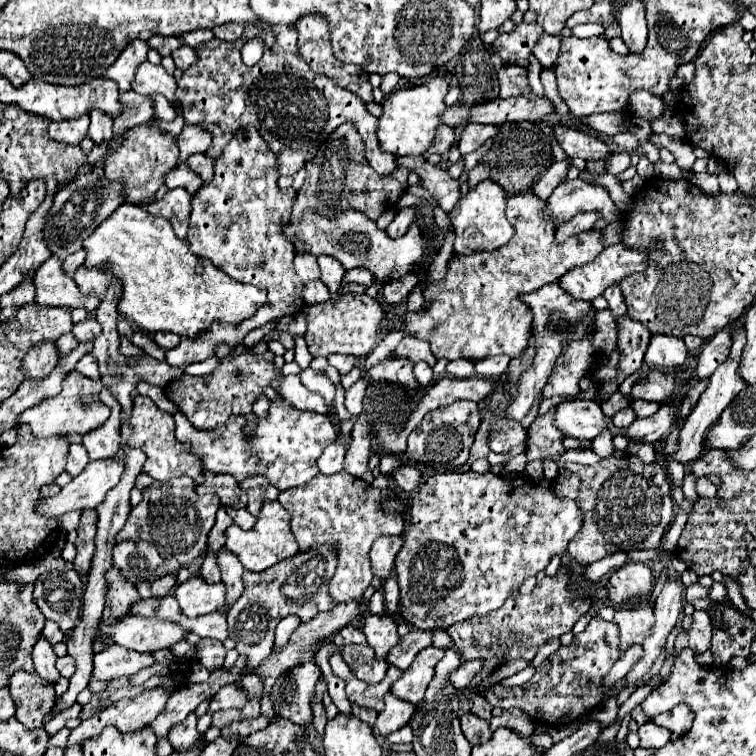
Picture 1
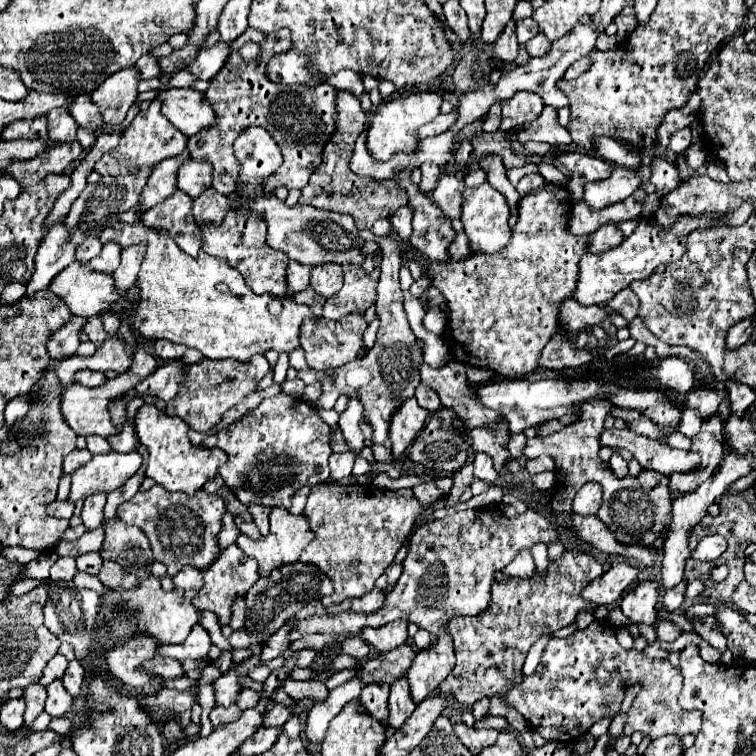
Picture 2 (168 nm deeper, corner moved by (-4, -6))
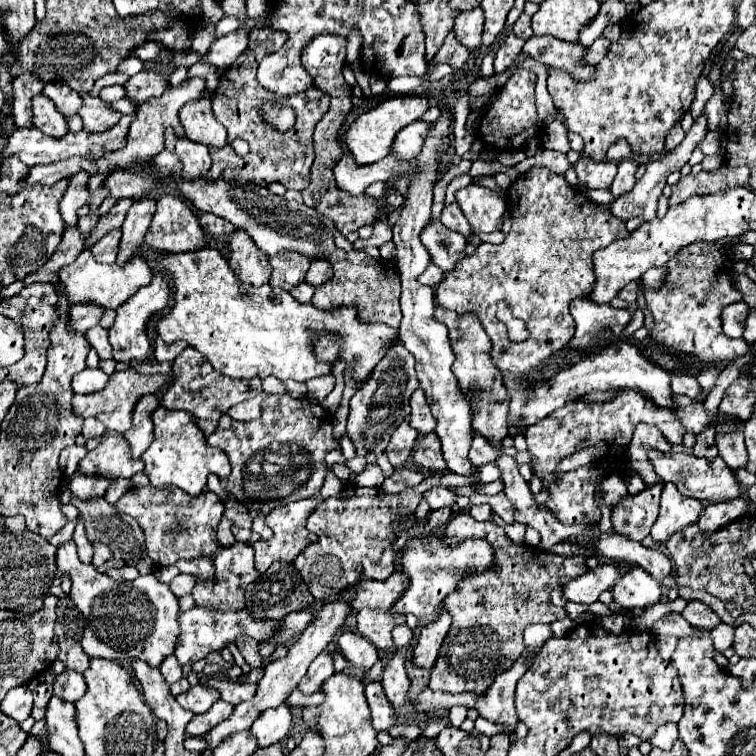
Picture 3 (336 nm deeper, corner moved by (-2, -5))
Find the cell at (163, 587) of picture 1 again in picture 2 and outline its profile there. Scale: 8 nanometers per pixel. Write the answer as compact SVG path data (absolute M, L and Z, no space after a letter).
M184 567L178 575L174 575L174 583L178 589L194 589L198 591L202 585L204 585L204 577L202 577L202 571L196 569L196 567Z

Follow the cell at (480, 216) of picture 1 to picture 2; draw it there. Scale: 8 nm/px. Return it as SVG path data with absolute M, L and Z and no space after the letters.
M482 183L480 187L466 187L464 189L464 203L462 203L462 225L470 239L472 251L484 251L484 253L498 253L510 239L508 229L508 203L506 199L488 183Z

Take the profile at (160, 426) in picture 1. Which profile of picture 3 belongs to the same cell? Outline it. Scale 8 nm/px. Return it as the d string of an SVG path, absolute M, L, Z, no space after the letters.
M160 406L152 412L152 422L154 440L142 454L142 460L146 464L144 474L150 478L152 486L178 486L184 492L198 496L206 488L208 474L216 474L220 478L226 478L230 474L230 462L226 454L220 448L206 444L202 430L192 424L190 414L186 414L184 410L166 410Z

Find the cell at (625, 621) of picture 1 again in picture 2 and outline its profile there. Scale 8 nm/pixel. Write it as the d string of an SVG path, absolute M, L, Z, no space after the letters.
M652 579L640 581L632 591L620 599L620 609L634 623L650 625L656 619L656 607L660 603L660 583Z

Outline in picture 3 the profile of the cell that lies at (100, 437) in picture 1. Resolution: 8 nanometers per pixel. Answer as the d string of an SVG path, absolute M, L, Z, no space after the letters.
M86 418L84 420L84 428L82 428L82 436L86 440L92 440L96 436L102 436L106 432L106 428L102 426L102 422L98 422L96 418Z

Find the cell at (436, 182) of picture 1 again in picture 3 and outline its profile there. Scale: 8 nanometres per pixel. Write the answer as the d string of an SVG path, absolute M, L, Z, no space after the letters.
M456 202L444 206L440 220L442 220L442 224L448 226L450 230L456 230L456 232L460 232L460 234L464 234L464 236L472 234L470 224L466 222L466 218L464 218L464 214L462 214L462 210L460 210L460 206L458 206Z

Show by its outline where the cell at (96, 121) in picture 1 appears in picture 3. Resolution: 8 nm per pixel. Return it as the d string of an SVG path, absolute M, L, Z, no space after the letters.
M46 84L44 86L44 94L56 104L56 108L64 114L64 116L74 116L78 114L78 110L82 108L82 98L78 92L70 90L66 84Z

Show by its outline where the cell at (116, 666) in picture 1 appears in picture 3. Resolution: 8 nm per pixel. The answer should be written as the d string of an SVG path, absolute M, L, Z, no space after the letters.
M168 656L168 658L160 664L160 672L164 674L166 682L170 682L170 684L174 684L174 682L178 682L178 680L182 678L182 666L178 664L178 660L176 660L174 656Z

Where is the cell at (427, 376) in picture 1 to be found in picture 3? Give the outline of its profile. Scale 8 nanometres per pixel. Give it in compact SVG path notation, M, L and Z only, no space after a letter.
M418 388L412 394L412 412L410 412L410 424L420 432L434 432L434 416L430 412L430 406L426 402L426 394L422 388Z

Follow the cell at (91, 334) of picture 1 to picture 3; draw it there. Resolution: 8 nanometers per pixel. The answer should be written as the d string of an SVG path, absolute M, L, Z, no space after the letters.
M92 326L88 332L86 332L86 340L96 348L98 356L100 358L112 358L112 350L110 350L110 342L108 342L108 334L102 326Z

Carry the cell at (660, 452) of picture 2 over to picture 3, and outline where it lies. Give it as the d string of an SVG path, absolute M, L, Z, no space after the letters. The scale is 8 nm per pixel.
M650 450L648 458L656 470L656 474L664 480L664 482L672 482L678 486L678 490L686 496L698 498L698 500L708 500L708 502L726 502L730 498L738 498L740 496L740 482L736 480L736 476L730 472L730 468L726 466L726 462L716 456L716 458L696 458L692 454L684 454L684 452L660 452L660 450Z

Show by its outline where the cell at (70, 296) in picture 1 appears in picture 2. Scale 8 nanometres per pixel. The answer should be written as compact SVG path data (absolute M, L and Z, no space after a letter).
M74 261L50 283L50 291L60 295L70 311L80 317L94 317L118 301L122 291L116 289L110 273L92 271L88 263Z

